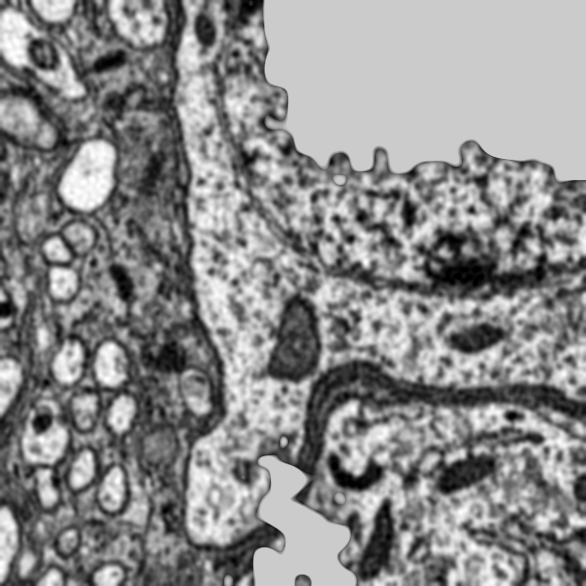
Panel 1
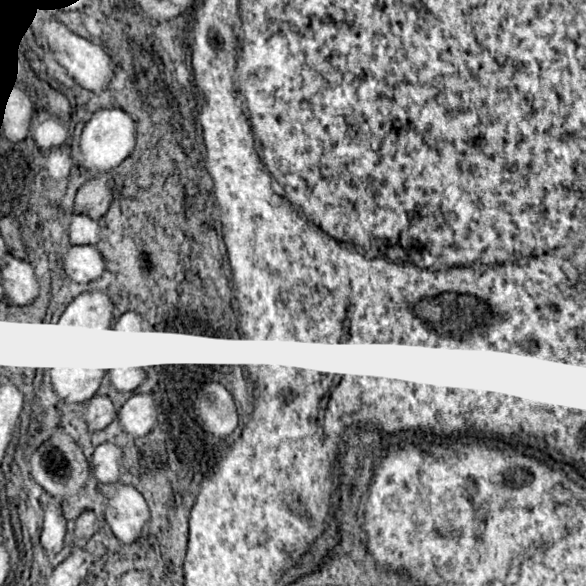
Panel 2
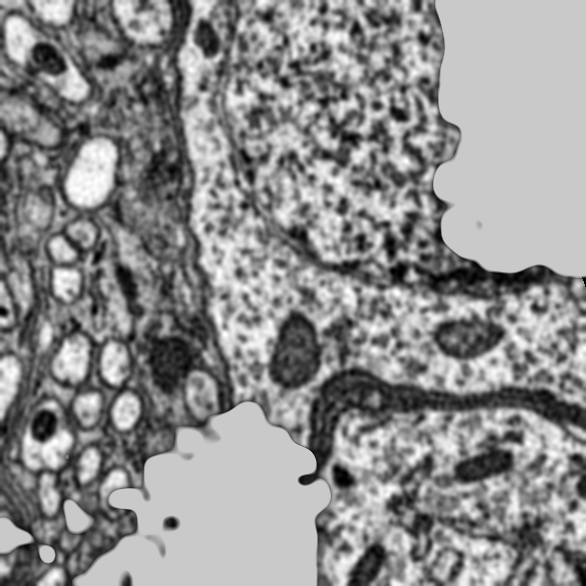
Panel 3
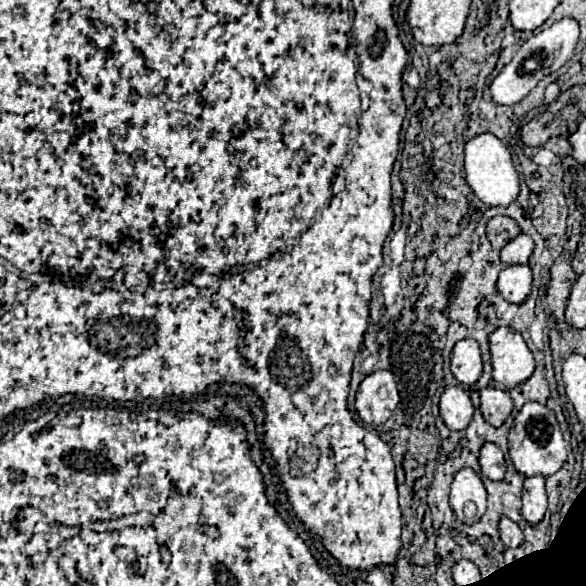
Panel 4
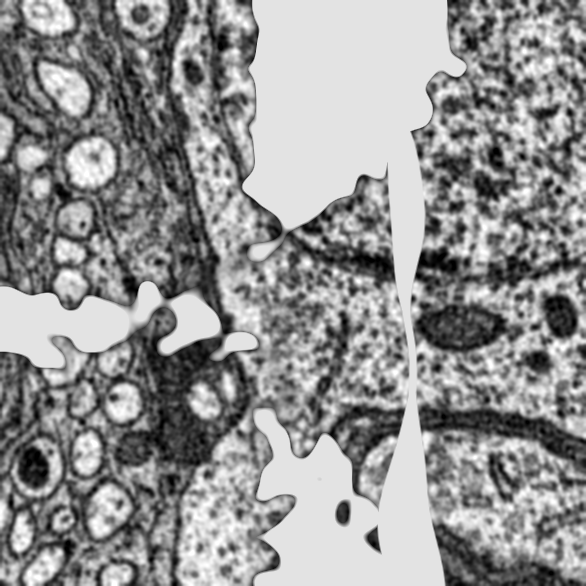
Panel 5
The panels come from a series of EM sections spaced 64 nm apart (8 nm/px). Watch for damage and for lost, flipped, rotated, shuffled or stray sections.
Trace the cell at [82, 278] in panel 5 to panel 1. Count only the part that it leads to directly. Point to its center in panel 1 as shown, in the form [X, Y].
[64, 280]

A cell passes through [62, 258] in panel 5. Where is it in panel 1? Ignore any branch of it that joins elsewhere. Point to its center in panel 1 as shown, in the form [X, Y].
[56, 249]

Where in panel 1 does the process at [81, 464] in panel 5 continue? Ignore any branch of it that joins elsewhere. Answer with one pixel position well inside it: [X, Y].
[83, 471]

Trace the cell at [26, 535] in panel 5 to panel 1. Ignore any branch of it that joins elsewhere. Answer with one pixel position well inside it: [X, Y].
[48, 492]

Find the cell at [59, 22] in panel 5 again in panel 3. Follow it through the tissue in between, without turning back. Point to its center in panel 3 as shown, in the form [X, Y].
[53, 3]

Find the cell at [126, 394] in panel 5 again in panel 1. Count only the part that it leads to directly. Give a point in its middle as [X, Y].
[121, 415]

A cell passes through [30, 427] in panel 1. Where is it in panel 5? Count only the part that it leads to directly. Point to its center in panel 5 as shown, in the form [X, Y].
[36, 466]

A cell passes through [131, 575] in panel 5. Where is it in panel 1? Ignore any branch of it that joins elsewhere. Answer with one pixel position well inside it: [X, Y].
[107, 578]

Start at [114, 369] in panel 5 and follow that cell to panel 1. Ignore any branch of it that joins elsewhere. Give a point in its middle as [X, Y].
[111, 364]

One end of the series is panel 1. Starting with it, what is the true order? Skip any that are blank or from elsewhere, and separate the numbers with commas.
1, 3, 4, 2, 5

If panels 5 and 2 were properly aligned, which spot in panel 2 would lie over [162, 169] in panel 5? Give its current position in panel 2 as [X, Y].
[179, 140]

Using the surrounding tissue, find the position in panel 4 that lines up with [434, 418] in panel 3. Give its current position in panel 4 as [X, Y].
[151, 418]

